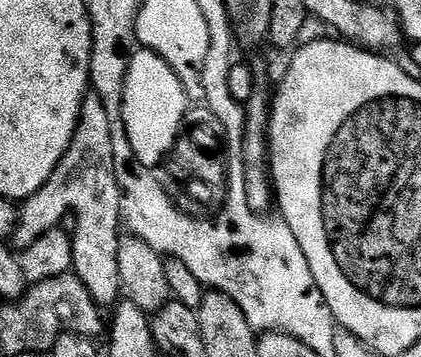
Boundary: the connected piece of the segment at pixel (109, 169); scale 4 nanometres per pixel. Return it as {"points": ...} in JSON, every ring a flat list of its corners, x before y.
{"points":[[86,95,77,129,71,138,71,146,48,182,48,187,53,188,53,196,42,195,36,201,38,214,45,220,53,219,49,220,53,222,61,222,69,208,73,208,73,216,77,219,77,233,74,231,71,236,73,268,99,306,116,305,122,295,117,255,123,236,123,188,120,183,117,185,117,176,113,173,113,154,115,147,111,138,111,118,107,114,107,106,100,96]]}

